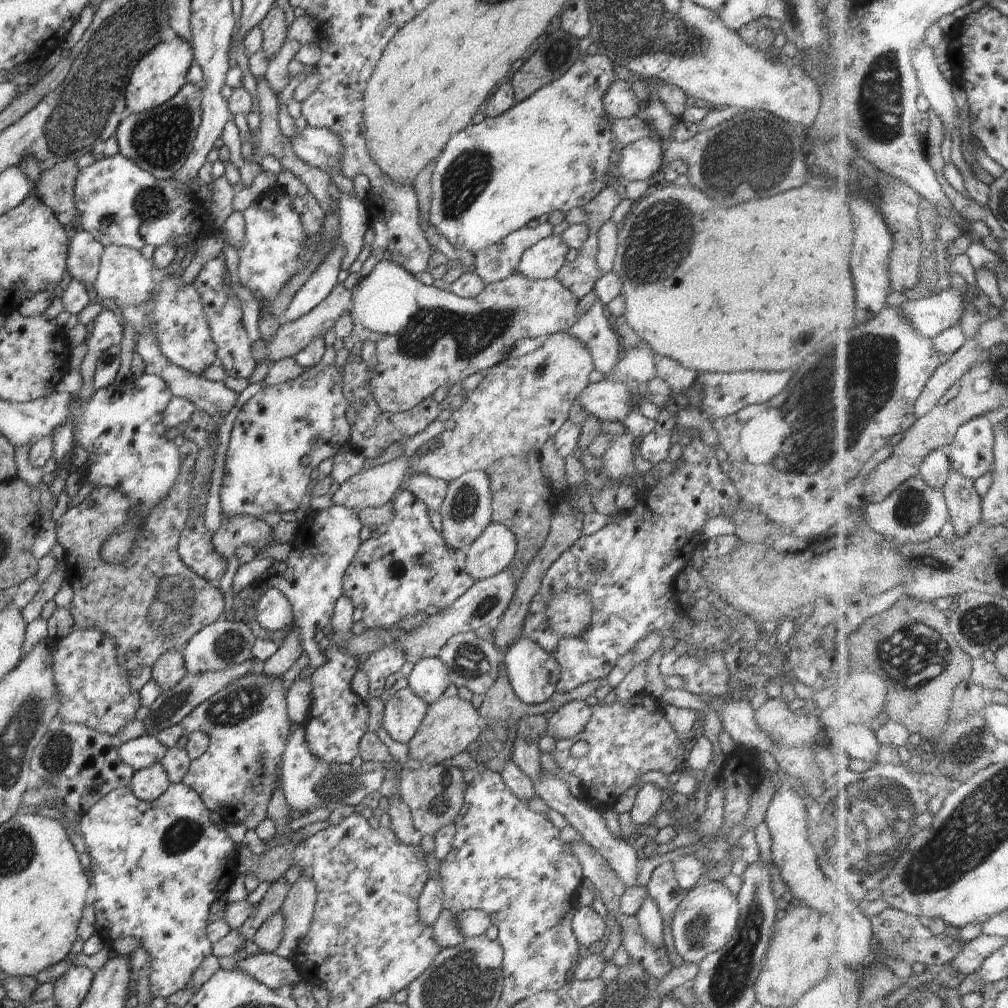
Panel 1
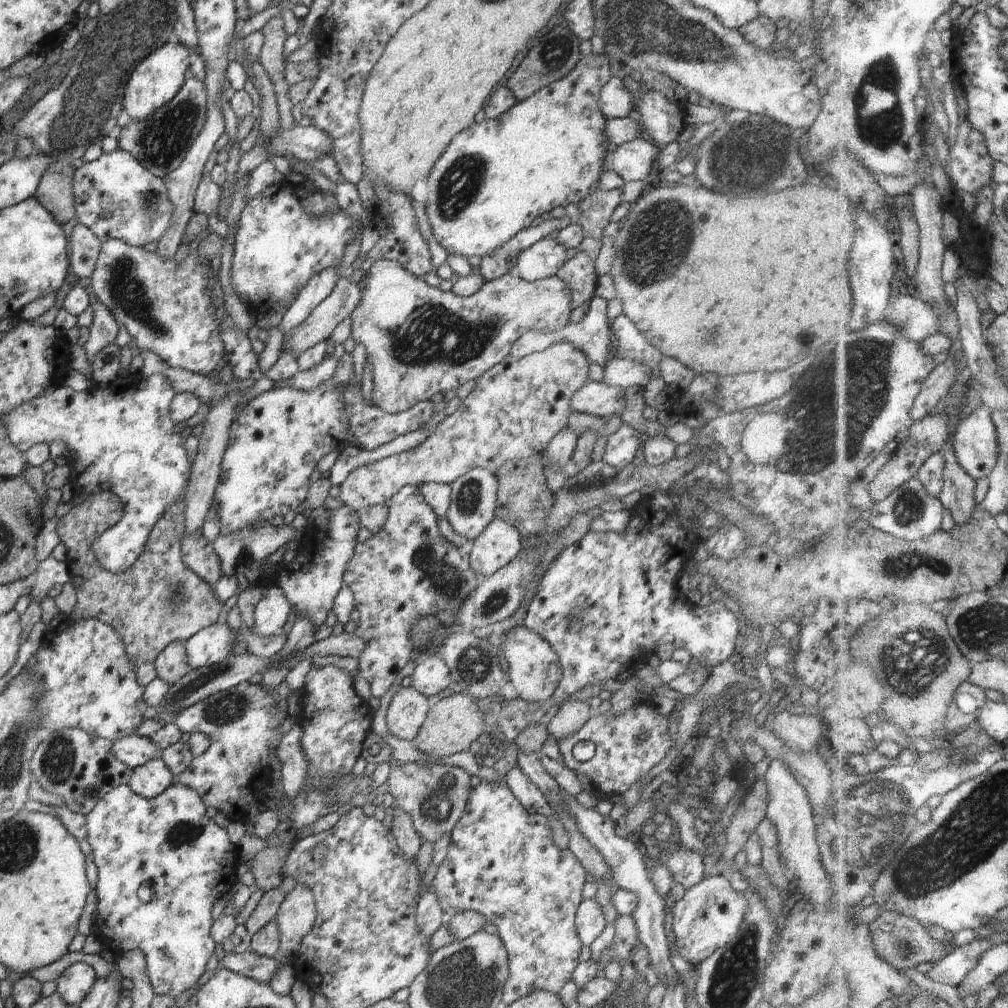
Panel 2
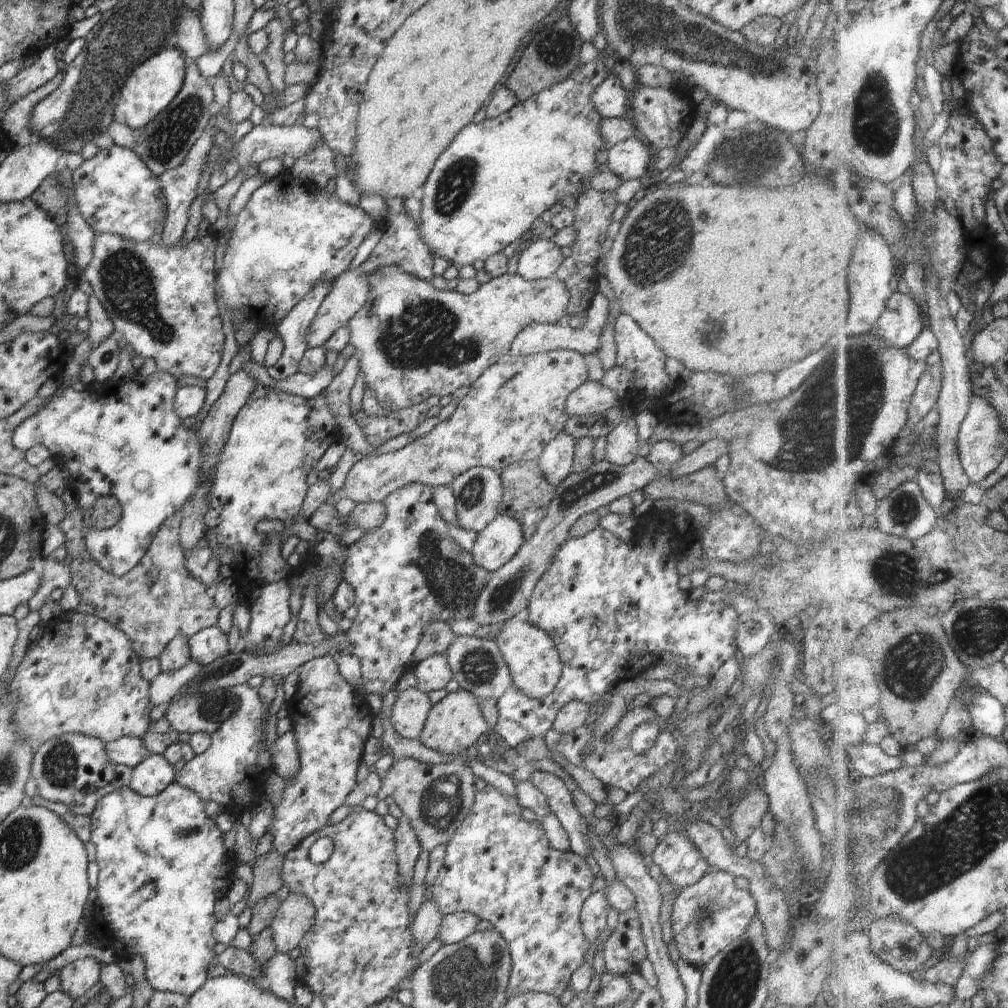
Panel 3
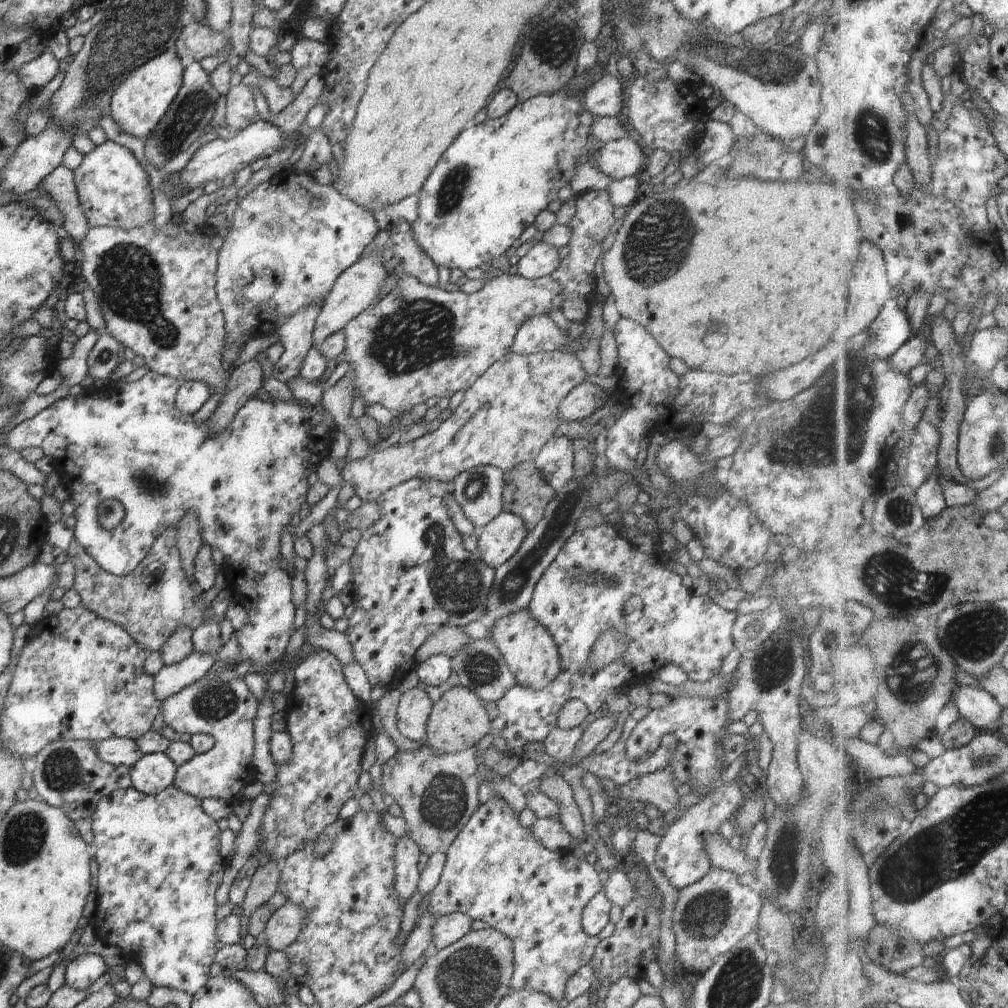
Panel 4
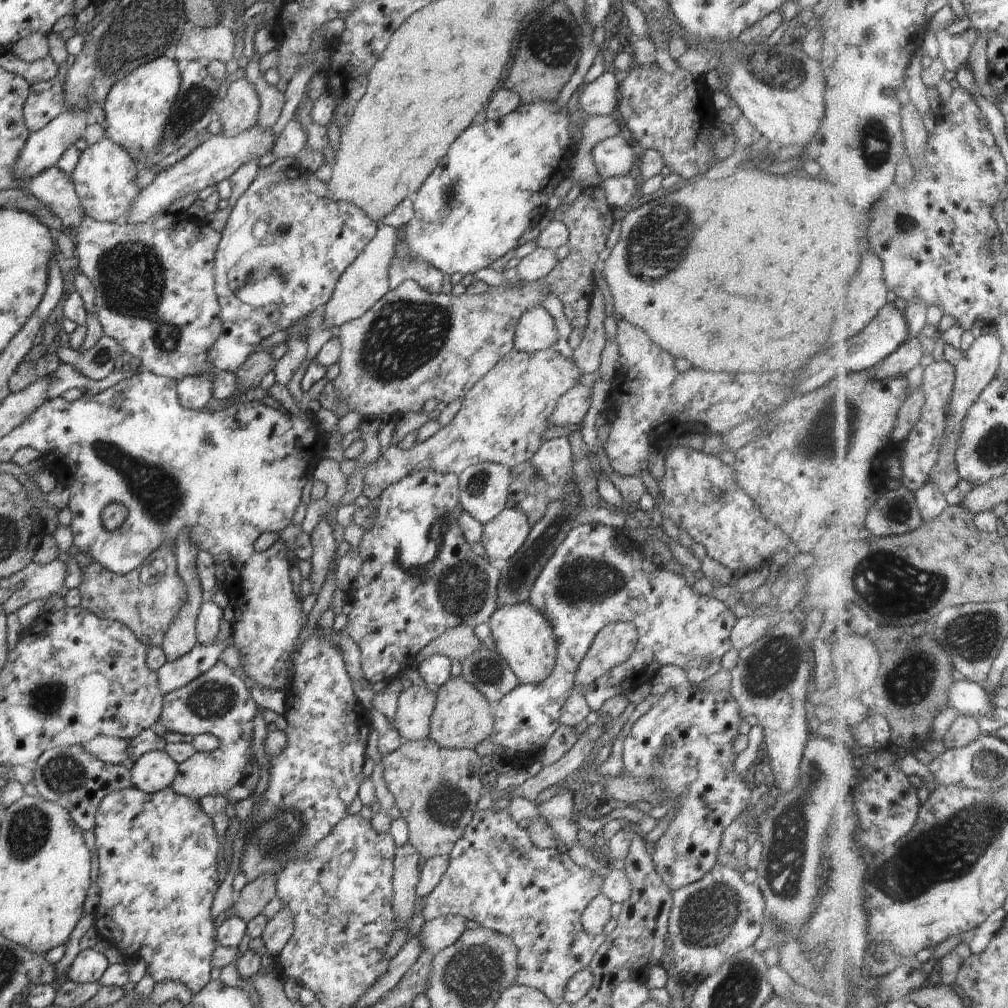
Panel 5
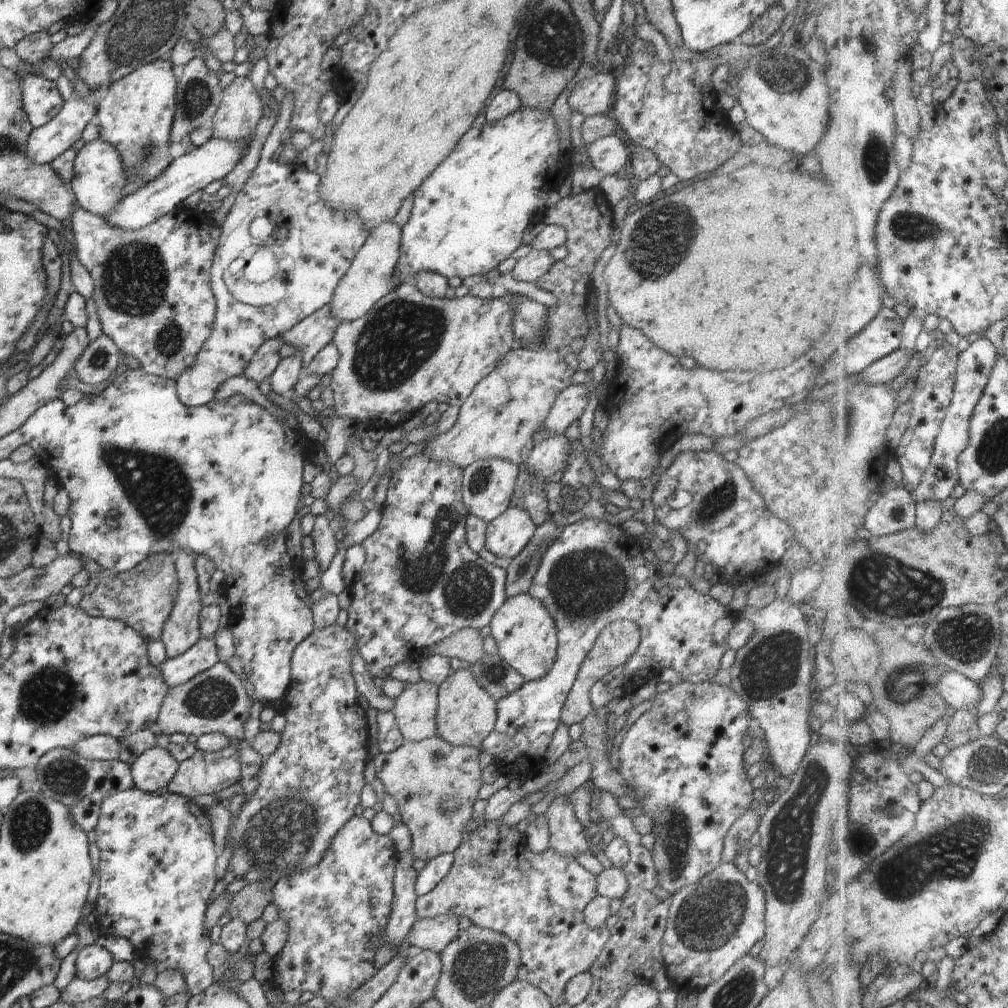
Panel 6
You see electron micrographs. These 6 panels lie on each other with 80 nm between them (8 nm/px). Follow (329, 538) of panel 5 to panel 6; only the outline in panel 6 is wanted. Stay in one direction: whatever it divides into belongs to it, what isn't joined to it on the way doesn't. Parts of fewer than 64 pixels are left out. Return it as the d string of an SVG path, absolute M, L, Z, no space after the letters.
M316 515L312 532L309 534L315 550L314 560L320 568L319 576L328 570L336 551L339 538L334 535L329 520L325 515Z

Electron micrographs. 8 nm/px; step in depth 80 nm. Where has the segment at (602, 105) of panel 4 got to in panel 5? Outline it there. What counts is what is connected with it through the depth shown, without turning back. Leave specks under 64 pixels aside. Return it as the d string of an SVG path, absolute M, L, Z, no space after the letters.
M611 69L588 84L580 94L580 110L587 115L610 115L618 104L619 83Z

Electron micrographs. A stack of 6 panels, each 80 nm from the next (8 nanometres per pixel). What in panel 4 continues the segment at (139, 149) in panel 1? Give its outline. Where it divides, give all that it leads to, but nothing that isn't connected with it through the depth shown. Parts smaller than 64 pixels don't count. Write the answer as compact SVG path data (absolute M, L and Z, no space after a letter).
M199 61L191 63L183 72L182 86L168 112L155 124L153 133L144 141L146 160L154 168L161 169L170 158L178 156L180 151L188 150L209 129L219 96Z

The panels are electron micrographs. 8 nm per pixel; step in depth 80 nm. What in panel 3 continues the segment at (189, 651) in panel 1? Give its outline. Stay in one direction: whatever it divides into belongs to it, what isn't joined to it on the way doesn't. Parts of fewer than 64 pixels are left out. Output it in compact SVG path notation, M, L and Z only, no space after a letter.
M217 625L205 628L188 639L190 656L202 666L209 665L230 652L227 640L228 634Z

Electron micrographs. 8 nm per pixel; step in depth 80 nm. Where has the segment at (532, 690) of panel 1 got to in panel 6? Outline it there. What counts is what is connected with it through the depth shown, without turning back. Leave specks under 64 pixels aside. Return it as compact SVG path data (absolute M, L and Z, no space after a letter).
M528 593L503 602L490 621L491 635L496 640L498 655L525 682L537 681L552 668L557 655L557 630L549 612Z

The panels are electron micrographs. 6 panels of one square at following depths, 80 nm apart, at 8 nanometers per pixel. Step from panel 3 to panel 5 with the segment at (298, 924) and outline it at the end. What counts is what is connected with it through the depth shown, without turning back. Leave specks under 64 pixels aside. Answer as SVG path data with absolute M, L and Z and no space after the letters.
M280 909L267 922L262 938L270 955L277 957L293 933L293 914L290 909Z

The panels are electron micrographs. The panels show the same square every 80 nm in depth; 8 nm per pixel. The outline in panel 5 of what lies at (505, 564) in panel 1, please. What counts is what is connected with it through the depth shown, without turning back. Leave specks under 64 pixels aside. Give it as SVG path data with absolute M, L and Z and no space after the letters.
M508 507L483 525L479 542L490 560L508 560L522 546L531 529L522 511Z

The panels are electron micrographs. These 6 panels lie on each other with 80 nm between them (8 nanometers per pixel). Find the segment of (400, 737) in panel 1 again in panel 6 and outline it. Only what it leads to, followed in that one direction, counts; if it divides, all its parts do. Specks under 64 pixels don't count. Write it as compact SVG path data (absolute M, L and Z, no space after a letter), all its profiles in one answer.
M420 681L409 684L395 699L392 712L406 741L436 737L438 691L439 685Z

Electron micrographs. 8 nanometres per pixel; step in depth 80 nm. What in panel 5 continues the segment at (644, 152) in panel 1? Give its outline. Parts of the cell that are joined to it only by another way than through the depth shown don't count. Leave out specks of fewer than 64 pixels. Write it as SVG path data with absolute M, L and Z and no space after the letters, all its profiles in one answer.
M618 134L615 137L610 137L609 139L595 144L591 150L591 154L598 174L601 178L607 179L610 177L628 175L630 170L632 170L632 166L637 163L639 152L638 149L636 147L632 147L630 143L621 136L621 134Z

